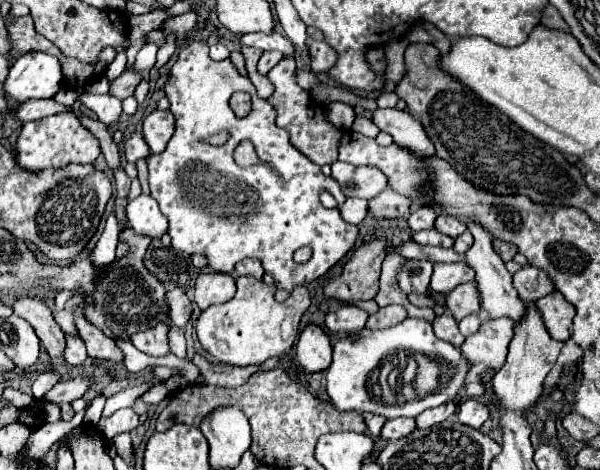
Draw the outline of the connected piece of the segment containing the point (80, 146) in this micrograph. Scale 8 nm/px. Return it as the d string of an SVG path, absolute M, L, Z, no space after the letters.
M60 113L38 121L28 121L22 125L22 131L16 139L16 163L36 175L44 169L62 169L70 163L94 165L100 153L102 151L98 139L80 125L74 113Z

